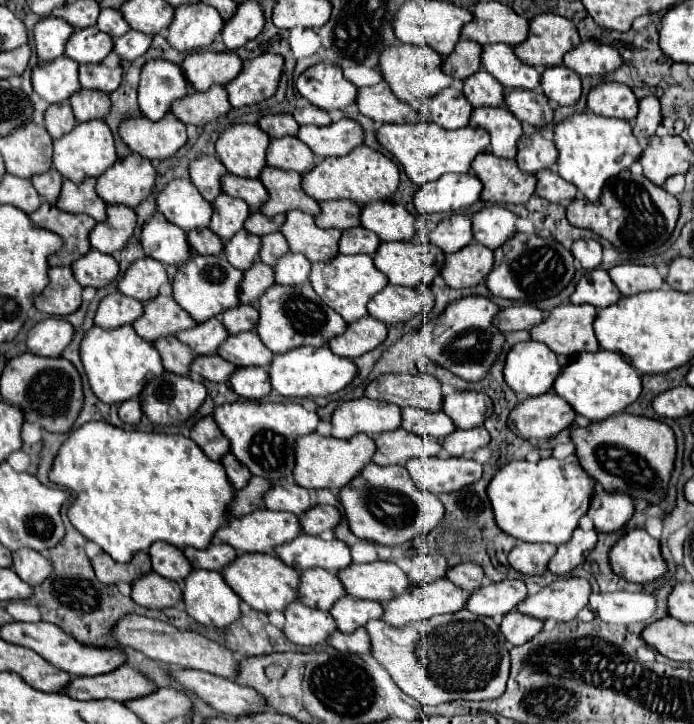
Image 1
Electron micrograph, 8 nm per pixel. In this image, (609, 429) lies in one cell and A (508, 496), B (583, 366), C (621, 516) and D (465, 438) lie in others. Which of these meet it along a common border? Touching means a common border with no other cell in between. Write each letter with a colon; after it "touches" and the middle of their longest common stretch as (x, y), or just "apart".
A: touches (585, 469)
B: touches (608, 417)
C: touches (615, 491)
D: apart

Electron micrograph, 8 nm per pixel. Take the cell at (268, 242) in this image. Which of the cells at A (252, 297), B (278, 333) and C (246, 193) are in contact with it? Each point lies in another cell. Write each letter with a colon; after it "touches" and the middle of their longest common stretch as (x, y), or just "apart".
A: touches (265, 263)
B: apart
C: apart

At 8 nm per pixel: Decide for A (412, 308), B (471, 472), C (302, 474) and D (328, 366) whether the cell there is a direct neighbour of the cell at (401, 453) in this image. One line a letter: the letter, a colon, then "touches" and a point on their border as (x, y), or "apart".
A: apart
B: touches (420, 457)
C: touches (375, 450)
D: apart

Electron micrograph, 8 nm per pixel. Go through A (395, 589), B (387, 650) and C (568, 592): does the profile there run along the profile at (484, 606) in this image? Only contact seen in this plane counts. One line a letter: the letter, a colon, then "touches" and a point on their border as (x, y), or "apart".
A: apart
B: touches (483, 615)
C: touches (523, 601)

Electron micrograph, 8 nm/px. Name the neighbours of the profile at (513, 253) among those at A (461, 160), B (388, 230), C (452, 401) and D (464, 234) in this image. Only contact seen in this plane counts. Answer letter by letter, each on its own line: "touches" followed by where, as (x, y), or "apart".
A: apart
B: apart
C: apart
D: apart

